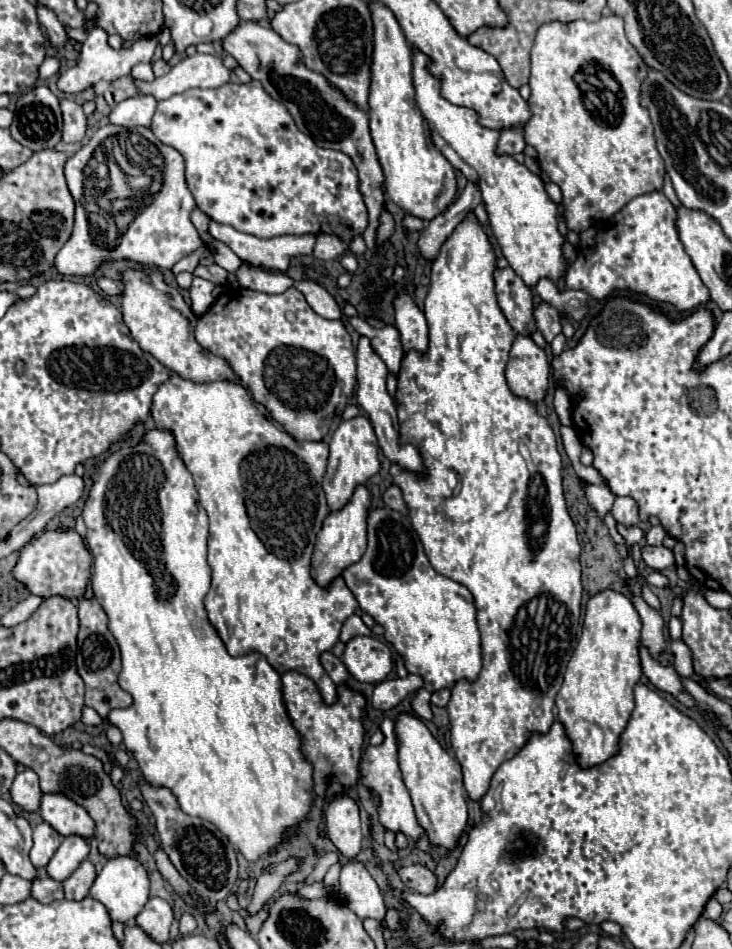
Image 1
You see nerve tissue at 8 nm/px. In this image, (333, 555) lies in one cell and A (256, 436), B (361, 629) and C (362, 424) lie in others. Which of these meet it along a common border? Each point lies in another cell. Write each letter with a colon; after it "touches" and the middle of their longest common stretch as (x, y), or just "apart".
A: touches (311, 556)
B: apart
C: touches (350, 496)

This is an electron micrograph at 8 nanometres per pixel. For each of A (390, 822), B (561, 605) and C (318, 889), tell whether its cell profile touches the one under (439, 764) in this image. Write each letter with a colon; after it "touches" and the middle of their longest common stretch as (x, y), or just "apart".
A: touches (403, 780)
B: touches (461, 773)
C: apart

